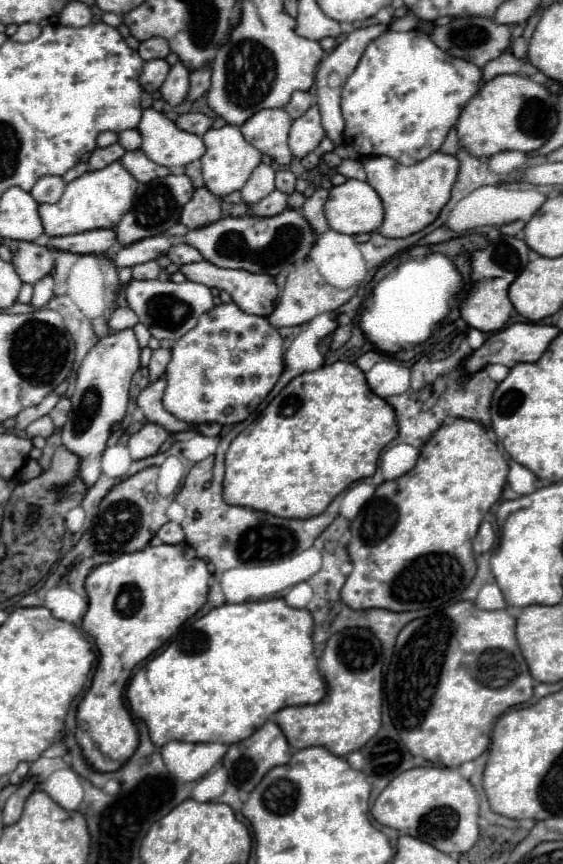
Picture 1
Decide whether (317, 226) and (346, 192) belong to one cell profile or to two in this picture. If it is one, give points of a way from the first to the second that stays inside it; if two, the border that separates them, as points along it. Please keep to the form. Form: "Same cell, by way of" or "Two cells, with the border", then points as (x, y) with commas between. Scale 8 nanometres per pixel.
Two cells, with the border (329, 190), (329, 196), (324, 206), (324, 214), (330, 228)

